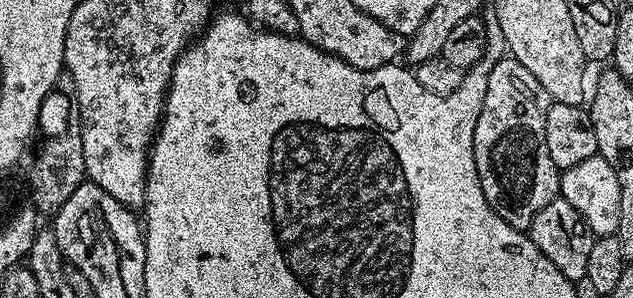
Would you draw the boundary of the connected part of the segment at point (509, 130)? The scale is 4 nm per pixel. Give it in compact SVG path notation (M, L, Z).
M505 55L489 71L489 91L485 91L485 103L479 112L477 127L473 135L473 151L477 163L477 175L481 179L481 191L485 191L485 199L489 207L505 223L514 229L530 230L533 219L541 207L560 196L559 179L561 170L555 166L553 159L549 159L549 147L545 147L545 115L553 104L551 97L533 79L533 74L516 57Z

